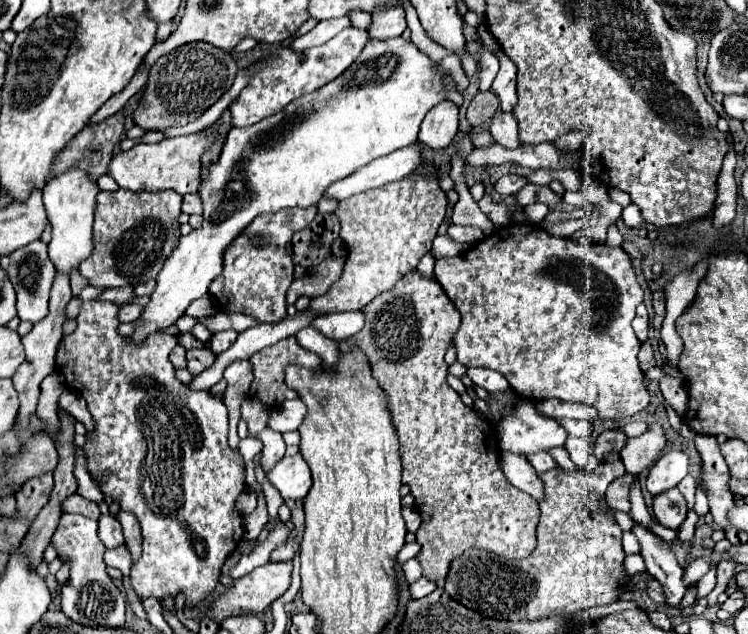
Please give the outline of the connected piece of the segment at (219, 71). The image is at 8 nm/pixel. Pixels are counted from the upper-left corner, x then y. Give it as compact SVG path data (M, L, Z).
M190 43L160 57L150 71L144 97L134 111L134 121L144 131L164 131L168 127L182 127L198 119L230 89L236 77L236 61L230 53L214 49L206 43Z

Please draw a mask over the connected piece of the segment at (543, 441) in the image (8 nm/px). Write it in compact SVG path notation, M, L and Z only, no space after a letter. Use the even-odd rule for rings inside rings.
M522 399L510 417L500 420L498 437L500 449L528 455L562 447L568 433L558 421L538 417L533 401Z

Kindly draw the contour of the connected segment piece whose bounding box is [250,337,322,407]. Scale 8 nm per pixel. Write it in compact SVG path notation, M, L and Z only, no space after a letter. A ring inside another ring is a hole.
M286 337L282 341L278 341L276 345L272 347L266 347L262 349L260 353L252 355L250 359L252 367L254 367L254 381L252 381L252 387L250 387L250 393L254 393L264 405L268 407L278 407L282 405L286 399L296 399L298 393L294 389L290 389L284 381L284 367L286 365L300 365L300 367L306 367L306 369L312 369L312 371L318 371L320 365L322 365L322 359L316 355L316 353L310 353L306 351L304 347L298 345L296 337Z

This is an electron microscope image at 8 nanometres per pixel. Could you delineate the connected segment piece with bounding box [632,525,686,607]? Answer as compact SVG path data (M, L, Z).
M634 525L634 535L640 539L642 545L642 557L646 561L646 569L648 573L660 581L664 595L666 595L666 603L676 607L684 593L686 593L686 585L682 583L682 567L676 561L676 555L666 547L666 543L652 535L650 531L646 531L640 525Z

